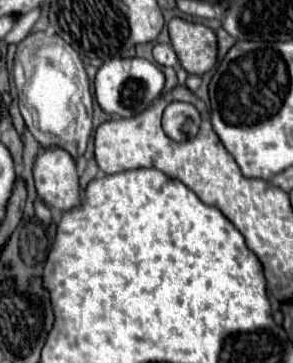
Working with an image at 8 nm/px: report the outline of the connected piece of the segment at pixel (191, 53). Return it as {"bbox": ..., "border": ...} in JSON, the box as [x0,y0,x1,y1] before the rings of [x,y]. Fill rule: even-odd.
{"bbox":[167,17,217,75],"border":[[[173,17],[167,27],[177,59],[187,73],[203,75],[215,65],[217,61],[215,31],[201,23],[191,23],[179,17]]]}

